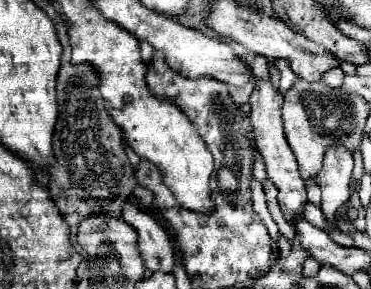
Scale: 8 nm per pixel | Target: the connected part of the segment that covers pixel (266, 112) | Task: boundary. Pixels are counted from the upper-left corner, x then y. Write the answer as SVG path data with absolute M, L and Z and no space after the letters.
M258 54L252 56L250 72L254 76L254 92L250 96L250 106L252 106L250 126L254 132L256 148L266 162L266 174L278 188L278 202L280 202L280 208L284 212L284 218L290 222L294 216L302 214L302 210L304 210L306 186L304 186L304 180L300 178L296 156L290 152L290 146L288 146L284 130L282 130L282 100L284 100L284 96L280 94L280 90L276 90L272 86L270 60L266 60L266 56L258 56Z

